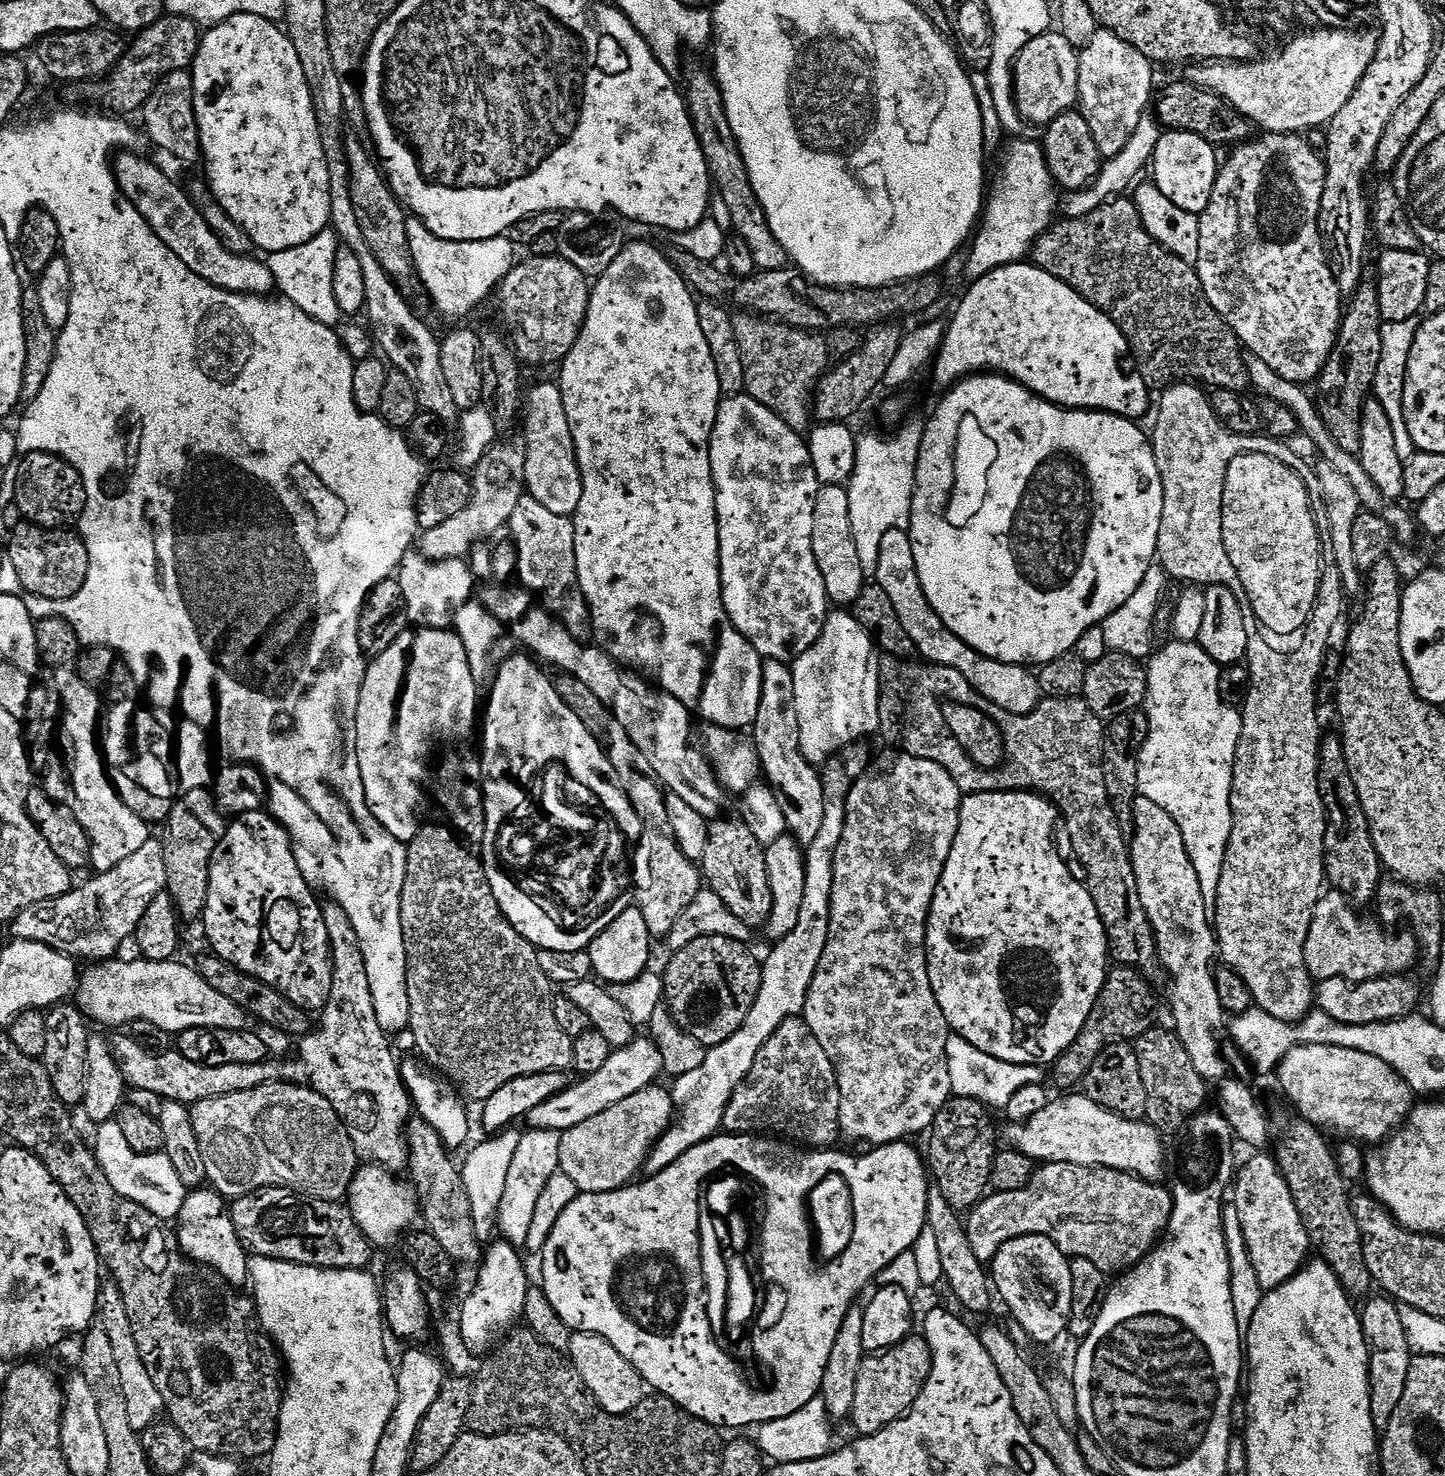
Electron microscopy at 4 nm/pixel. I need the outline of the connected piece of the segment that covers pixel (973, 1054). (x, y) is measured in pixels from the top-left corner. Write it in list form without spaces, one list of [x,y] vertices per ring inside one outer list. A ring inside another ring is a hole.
[[[955,1034],[949,1035],[947,1040],[947,1066],[950,1068],[952,1093],[955,1097],[970,1098],[992,1110],[1007,1109],[1014,1094],[1018,1094],[1023,1086],[1044,1084],[1046,1080],[1046,1072],[1041,1065],[1002,1062]]]

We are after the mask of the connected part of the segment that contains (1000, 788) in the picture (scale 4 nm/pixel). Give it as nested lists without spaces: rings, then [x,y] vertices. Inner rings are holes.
[[[884,656],[880,660],[880,731],[881,737],[885,736],[889,740],[889,745],[898,746],[899,751],[909,752],[914,758],[926,758],[930,762],[938,762],[938,766],[942,766],[954,778],[954,782],[960,787],[961,793],[971,794],[973,792],[1015,792],[1017,790],[1027,790],[1030,792],[1039,792],[1041,796],[1048,797],[1056,806],[1057,813],[1062,817],[1062,824],[1068,827],[1068,840],[1072,843],[1072,852],[1080,859],[1080,864],[1084,867],[1083,875],[1086,877],[1088,893],[1094,898],[1094,902],[1100,911],[1100,917],[1104,923],[1104,929],[1108,935],[1108,947],[1111,955],[1114,957],[1115,963],[1120,966],[1130,968],[1139,968],[1148,970],[1152,963],[1156,964],[1157,948],[1156,933],[1153,932],[1150,921],[1147,918],[1146,910],[1142,906],[1142,898],[1138,894],[1138,882],[1134,878],[1134,866],[1132,865],[1132,854],[1130,851],[1129,841],[1126,834],[1120,829],[1120,823],[1116,817],[1116,811],[1112,808],[1110,798],[1106,794],[1106,782],[1104,781],[1104,738],[1106,735],[1105,721],[1099,720],[1094,714],[1094,710],[1090,710],[1090,706],[1082,698],[1075,700],[1049,700],[1041,699],[1040,704],[1030,714],[1019,716],[1018,714],[1010,714],[1006,710],[1002,710],[1002,706],[994,706],[994,702],[990,702],[986,698],[982,698],[974,690],[974,686],[966,679],[958,670],[947,666],[935,666],[931,668],[928,664],[916,664],[917,662],[905,662],[894,658],[893,656]],[[944,700],[949,700],[952,704],[957,704],[960,708],[969,708],[978,719],[982,720],[993,732],[996,738],[996,758],[990,762],[982,760],[978,756],[974,756],[972,749],[967,748],[962,741],[956,737],[954,729],[948,725],[948,720],[944,717]]]

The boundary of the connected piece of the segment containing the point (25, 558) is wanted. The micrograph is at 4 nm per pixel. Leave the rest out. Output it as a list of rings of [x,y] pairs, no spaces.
[[[21,522],[7,538],[12,572],[16,575],[17,582],[29,592],[29,597],[41,596],[44,600],[63,602],[74,598],[74,594],[82,590],[86,574],[90,570],[90,558],[84,539],[75,531],[43,528],[37,524]]]

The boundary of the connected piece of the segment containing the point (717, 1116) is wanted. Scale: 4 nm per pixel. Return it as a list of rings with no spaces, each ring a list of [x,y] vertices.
[[[856,746],[843,758],[833,758],[828,761],[822,772],[824,781],[824,801],[826,814],[822,818],[822,830],[818,830],[818,838],[806,846],[804,854],[804,869],[806,870],[806,894],[802,894],[802,906],[798,913],[798,922],[794,930],[786,934],[786,938],[775,941],[771,945],[772,953],[763,957],[762,986],[758,990],[758,998],[746,1014],[746,1022],[726,1042],[707,1049],[705,1061],[698,1070],[671,1081],[672,1106],[675,1120],[672,1127],[666,1129],[660,1136],[660,1141],[648,1154],[646,1168],[655,1174],[666,1170],[686,1150],[711,1140],[721,1131],[726,1114],[726,1106],[738,1090],[740,1083],[750,1074],[754,1066],[754,1058],[758,1058],[758,1050],[766,1046],[770,1034],[782,1026],[791,1016],[800,1016],[806,1006],[806,998],[810,990],[810,982],[818,970],[818,962],[822,962],[822,954],[826,950],[826,942],[830,938],[830,894],[834,886],[834,854],[838,842],[842,840],[846,810],[844,803],[852,789],[852,781],[863,774],[870,763],[870,755],[864,746]]]

